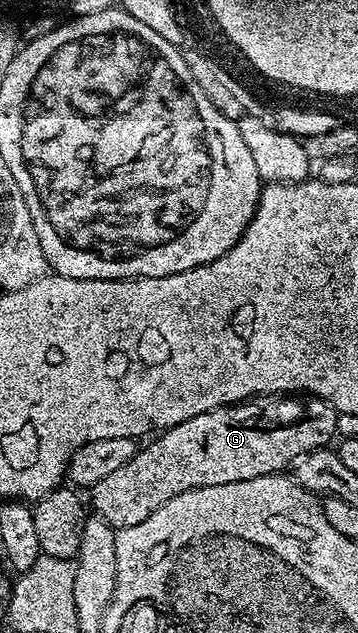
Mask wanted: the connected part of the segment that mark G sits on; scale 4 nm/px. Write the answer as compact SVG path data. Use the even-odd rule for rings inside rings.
M254 397L248 401L234 403L227 407L216 407L207 413L199 413L195 417L191 417L187 421L183 421L174 427L168 427L165 431L160 432L156 436L157 439L150 447L142 446L135 453L135 457L131 457L131 461L127 461L127 465L115 469L115 473L111 473L108 477L103 477L103 481L99 481L91 488L93 495L93 507L96 518L107 521L114 529L130 527L131 525L139 525L139 521L147 521L147 517L151 517L151 513L155 513L155 509L159 509L167 501L171 501L171 497L175 497L184 491L191 489L203 489L207 485L227 485L235 481L251 481L255 477L263 477L264 475L275 475L284 472L286 469L292 468L302 457L310 455L312 451L319 451L328 448L334 442L337 435L337 416L338 412L334 411L328 403L320 401L305 401L309 403L300 403L297 397Z

